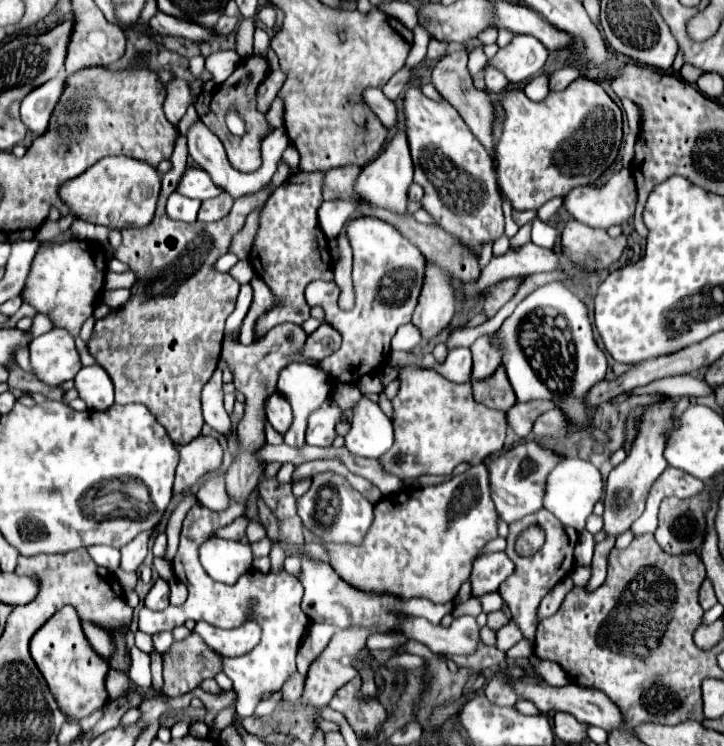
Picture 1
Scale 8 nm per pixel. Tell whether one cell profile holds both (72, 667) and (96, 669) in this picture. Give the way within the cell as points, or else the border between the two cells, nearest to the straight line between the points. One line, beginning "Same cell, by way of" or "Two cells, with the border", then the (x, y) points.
Same cell, by way of (80, 674)

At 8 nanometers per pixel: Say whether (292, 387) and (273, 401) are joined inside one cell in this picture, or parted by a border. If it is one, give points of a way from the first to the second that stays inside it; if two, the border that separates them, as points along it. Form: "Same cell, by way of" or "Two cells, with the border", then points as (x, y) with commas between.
Two cells, with the border (279, 393), (287, 397), (293, 410), (292, 427), (289, 429), (289, 432), (286, 432), (286, 435), (283, 437)

